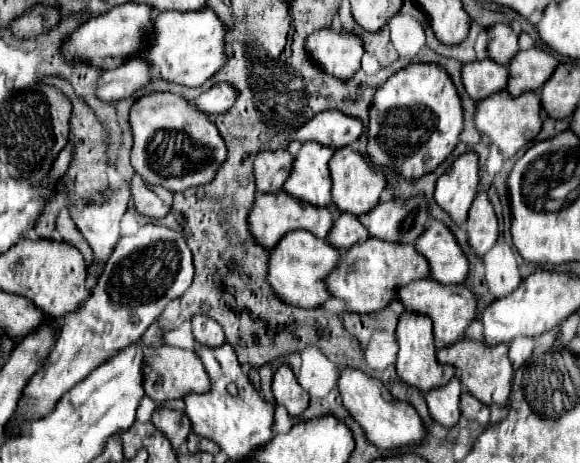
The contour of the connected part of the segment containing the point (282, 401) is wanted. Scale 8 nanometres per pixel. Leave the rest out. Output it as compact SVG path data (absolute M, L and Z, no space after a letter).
M282 365L276 375L274 375L274 383L272 383L272 391L276 397L278 405L284 405L290 413L290 417L300 417L306 407L308 407L308 393L300 387L300 383L296 381L294 373L290 367Z

